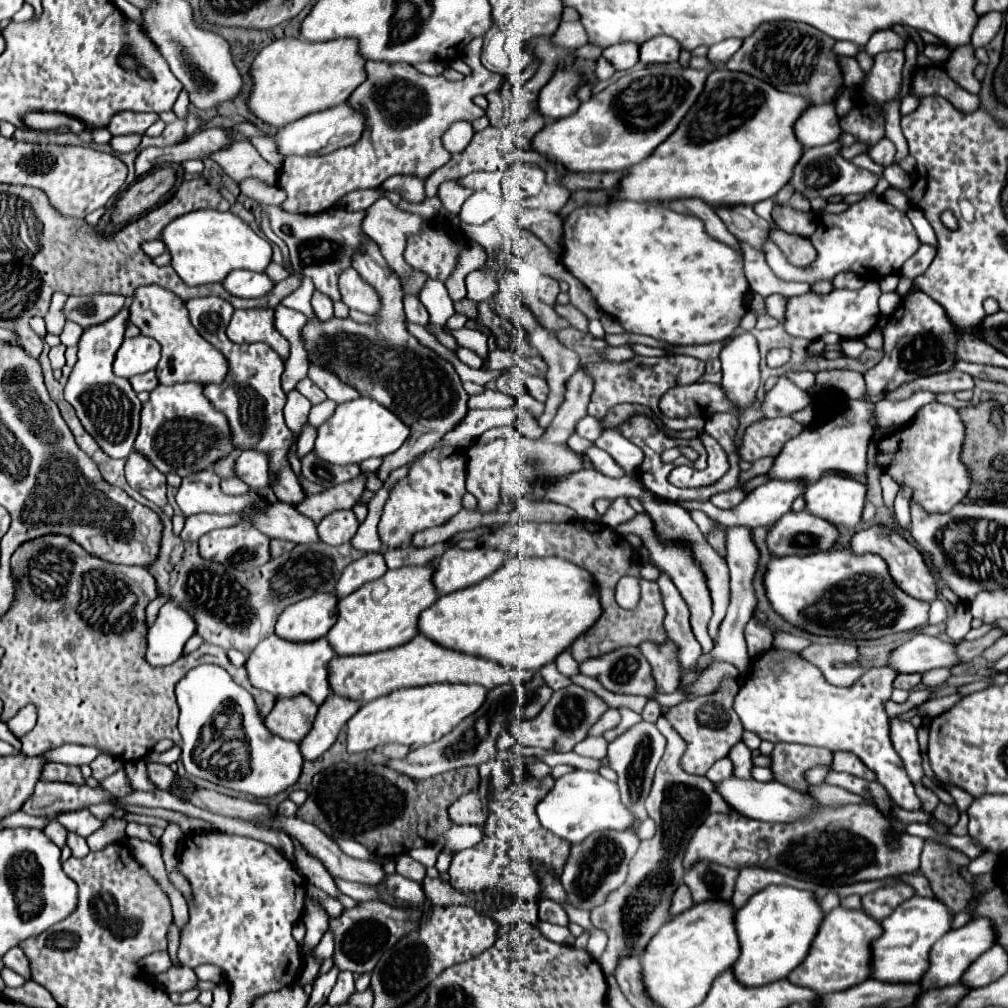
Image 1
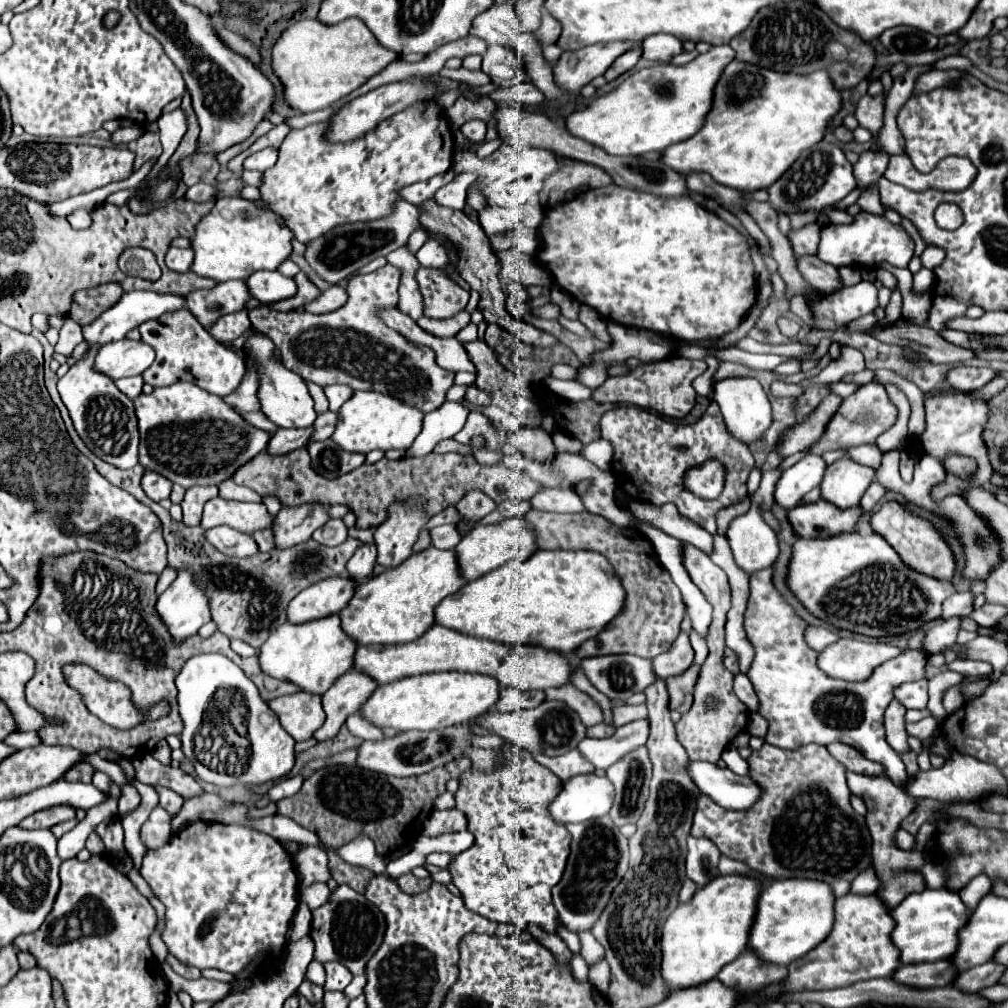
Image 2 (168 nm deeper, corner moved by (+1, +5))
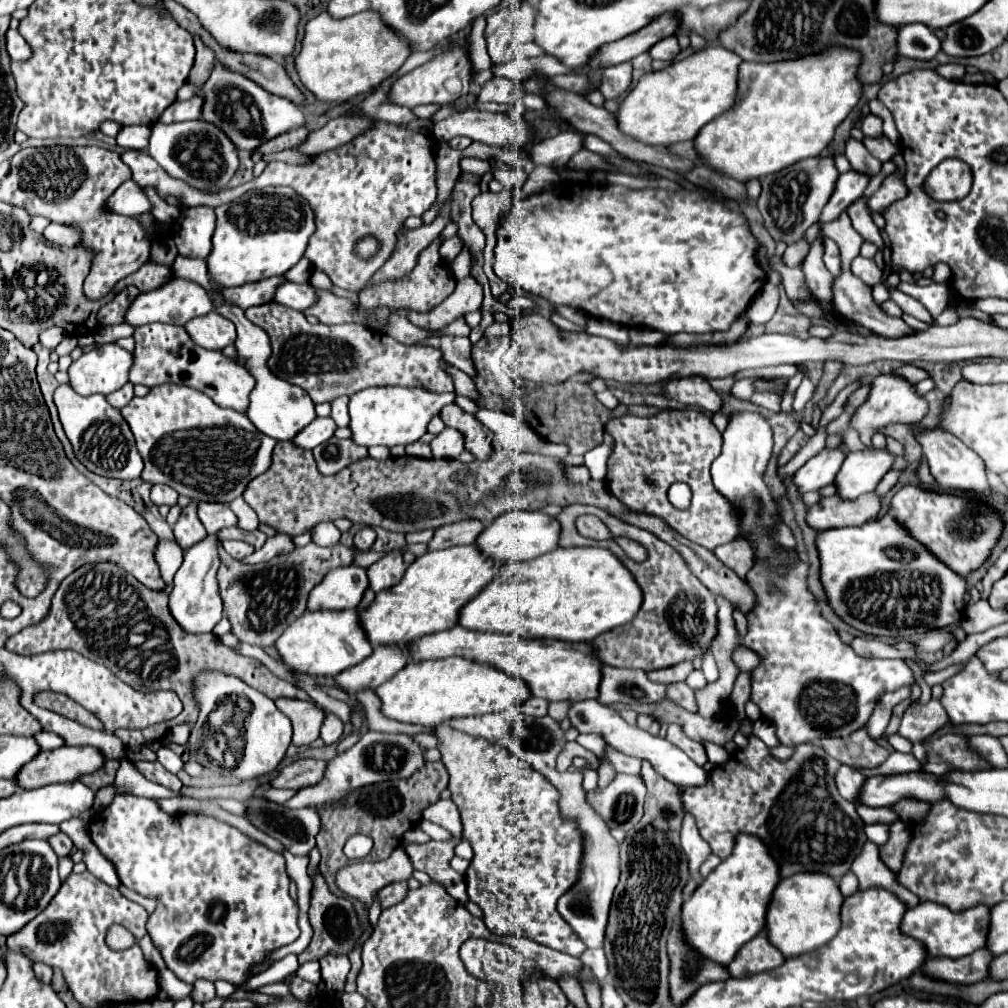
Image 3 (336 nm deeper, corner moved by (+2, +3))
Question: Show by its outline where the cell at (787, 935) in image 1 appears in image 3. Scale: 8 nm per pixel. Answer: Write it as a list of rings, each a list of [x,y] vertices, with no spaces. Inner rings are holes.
[[[796,873],[782,879],[772,895],[766,913],[768,941],[782,951],[786,959],[804,955],[826,945],[840,929],[840,905],[842,893],[838,883],[824,873]]]

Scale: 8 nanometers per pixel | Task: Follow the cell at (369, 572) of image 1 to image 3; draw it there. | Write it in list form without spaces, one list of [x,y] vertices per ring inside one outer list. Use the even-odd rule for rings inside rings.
[[[364,527],[356,533],[354,537],[354,545],[360,549],[360,551],[370,551],[370,547],[374,545],[376,541],[376,531],[372,527]]]

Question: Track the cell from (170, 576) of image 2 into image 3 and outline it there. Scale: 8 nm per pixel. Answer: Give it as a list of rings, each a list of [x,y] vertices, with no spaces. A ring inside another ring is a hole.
[[[160,539],[158,547],[156,547],[156,561],[160,565],[160,573],[162,573],[164,583],[170,585],[174,573],[178,571],[180,563],[182,563],[182,549],[174,541]]]

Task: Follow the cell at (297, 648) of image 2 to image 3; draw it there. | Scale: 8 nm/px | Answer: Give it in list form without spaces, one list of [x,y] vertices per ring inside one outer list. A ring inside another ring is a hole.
[[[306,611],[274,643],[284,665],[292,673],[306,673],[314,679],[336,677],[340,671],[354,667],[372,653],[356,611]]]

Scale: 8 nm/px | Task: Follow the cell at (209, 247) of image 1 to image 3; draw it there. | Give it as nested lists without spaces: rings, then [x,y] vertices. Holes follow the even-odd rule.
[[[264,187],[248,191],[214,211],[216,229],[206,265],[210,279],[218,287],[236,287],[264,277],[284,275],[302,259],[308,237],[314,233],[314,215],[310,205],[290,187]]]

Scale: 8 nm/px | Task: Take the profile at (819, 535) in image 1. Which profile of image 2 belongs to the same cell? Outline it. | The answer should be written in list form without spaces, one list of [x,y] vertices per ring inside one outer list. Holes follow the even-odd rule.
[[[819,499],[817,503],[807,503],[789,511],[789,521],[799,537],[817,539],[817,537],[833,537],[839,533],[849,533],[855,529],[859,517],[865,511],[861,505],[839,509],[833,503]]]

